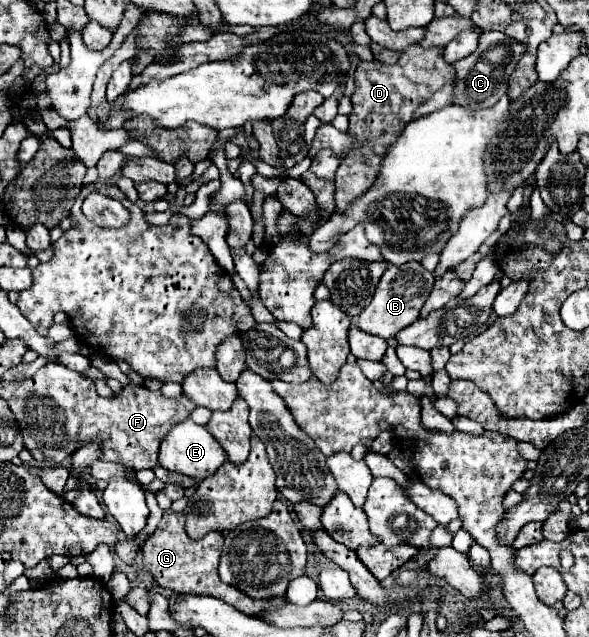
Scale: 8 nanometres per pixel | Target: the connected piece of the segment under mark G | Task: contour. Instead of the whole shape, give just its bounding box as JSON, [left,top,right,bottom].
[142,510,286,616]

